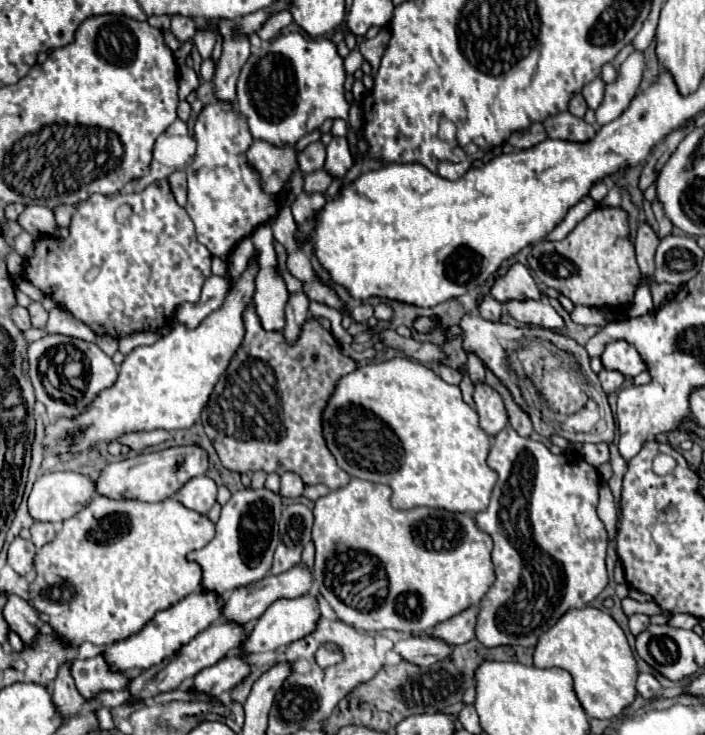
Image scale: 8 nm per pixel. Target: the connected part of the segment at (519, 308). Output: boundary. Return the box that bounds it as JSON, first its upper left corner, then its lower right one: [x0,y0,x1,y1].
[502,300,564,330]

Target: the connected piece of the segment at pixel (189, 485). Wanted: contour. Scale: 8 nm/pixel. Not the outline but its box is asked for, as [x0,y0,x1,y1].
[174,476,216,516]

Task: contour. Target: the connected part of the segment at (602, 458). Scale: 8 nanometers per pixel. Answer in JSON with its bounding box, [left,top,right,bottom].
[580,442,610,468]

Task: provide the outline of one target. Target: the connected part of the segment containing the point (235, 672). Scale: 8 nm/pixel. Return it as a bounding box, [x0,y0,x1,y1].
[192,652,250,698]

